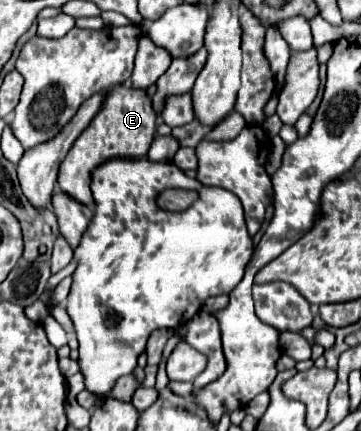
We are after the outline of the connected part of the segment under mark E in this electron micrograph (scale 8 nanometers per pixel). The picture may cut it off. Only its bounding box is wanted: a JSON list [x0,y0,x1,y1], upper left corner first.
[57,84,157,206]

